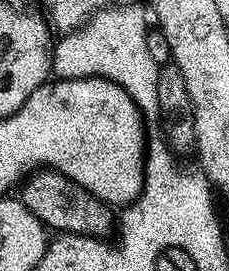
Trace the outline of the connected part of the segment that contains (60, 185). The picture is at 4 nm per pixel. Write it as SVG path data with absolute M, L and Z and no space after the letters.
M40 169L28 175L21 187L21 198L29 213L33 213L37 221L55 233L107 237L117 223L116 216L115 219L111 216L113 211L108 204L81 189L77 181L50 169Z

